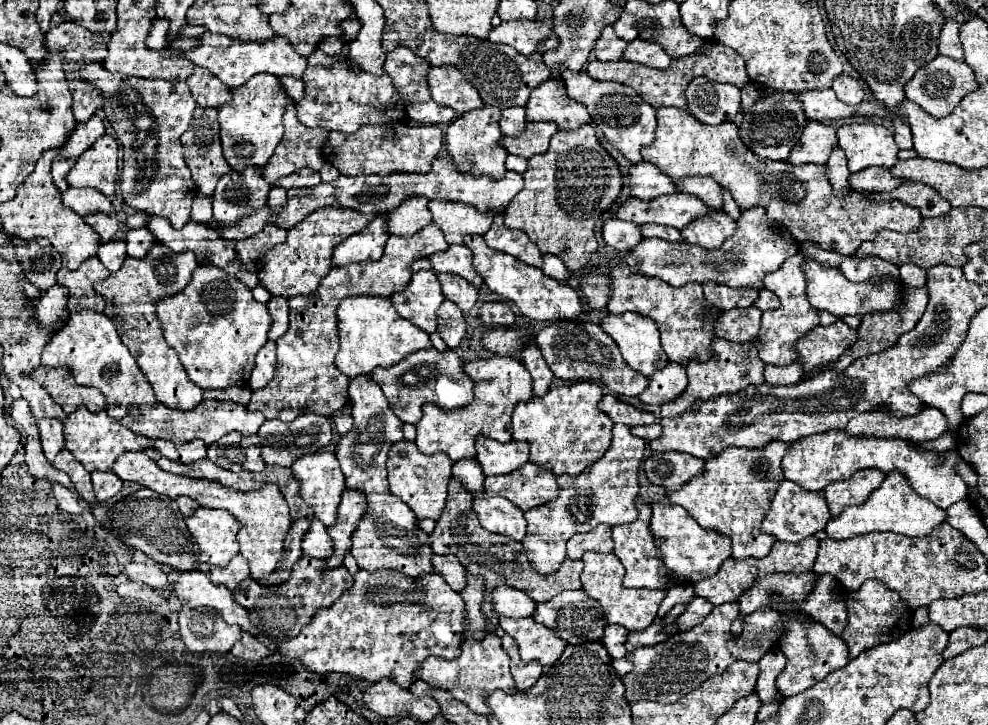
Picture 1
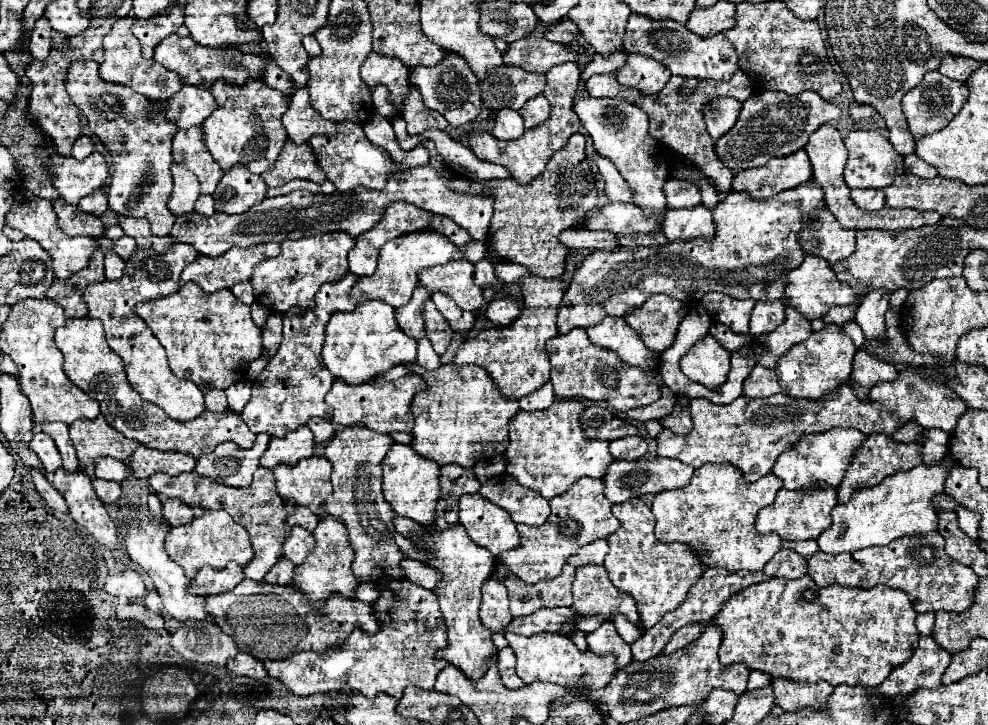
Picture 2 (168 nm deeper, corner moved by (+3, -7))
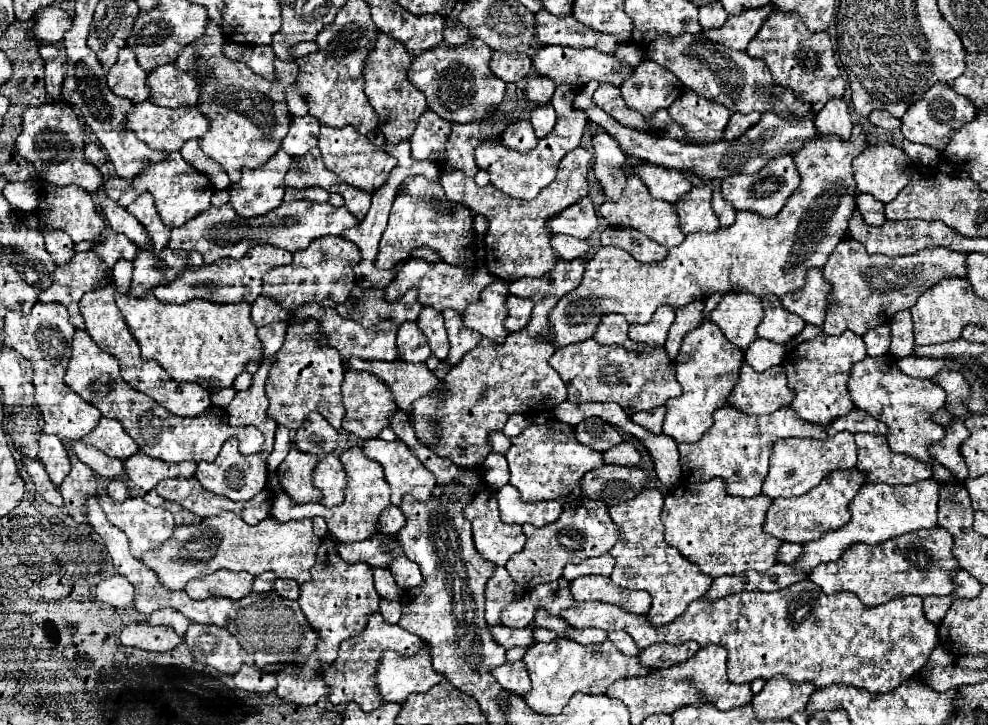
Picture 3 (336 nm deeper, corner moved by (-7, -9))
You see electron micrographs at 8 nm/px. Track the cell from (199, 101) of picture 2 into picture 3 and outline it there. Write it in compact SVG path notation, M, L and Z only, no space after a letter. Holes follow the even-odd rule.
M151 101L139 103L135 105L129 113L127 113L127 121L125 121L125 129L133 131L143 143L147 143L151 149L155 151L179 151L181 145L189 139L201 139L207 131L209 123L207 117L199 113L197 107L179 107L179 109L163 109L163 107L155 107Z

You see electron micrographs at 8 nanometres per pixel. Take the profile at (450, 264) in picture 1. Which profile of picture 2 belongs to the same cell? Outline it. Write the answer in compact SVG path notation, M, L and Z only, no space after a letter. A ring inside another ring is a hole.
M451 261L445 267L427 267L419 273L419 281L435 293L441 291L449 295L463 311L477 311L481 309L485 297L483 289L473 281L473 263L469 261Z

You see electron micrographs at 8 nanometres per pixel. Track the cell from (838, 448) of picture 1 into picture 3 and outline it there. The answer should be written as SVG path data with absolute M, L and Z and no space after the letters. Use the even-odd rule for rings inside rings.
M849 431L837 433L825 441L821 439L779 439L773 443L773 453L769 461L769 473L763 483L763 495L777 497L795 497L811 491L827 473L835 469L851 469L857 463L855 439Z

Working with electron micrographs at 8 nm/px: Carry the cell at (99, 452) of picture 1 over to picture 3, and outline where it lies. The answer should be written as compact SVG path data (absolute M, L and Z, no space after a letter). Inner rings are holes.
M107 417L99 419L97 427L83 437L83 443L89 443L101 449L105 455L121 461L137 453L135 441L125 433L125 429L115 419L107 419Z

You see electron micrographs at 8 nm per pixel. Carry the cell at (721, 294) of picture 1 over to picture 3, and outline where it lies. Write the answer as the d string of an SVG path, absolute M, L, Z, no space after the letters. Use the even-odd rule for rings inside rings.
M727 293L711 311L709 319L719 325L733 345L747 351L757 339L757 325L761 323L761 317L761 299L751 293Z

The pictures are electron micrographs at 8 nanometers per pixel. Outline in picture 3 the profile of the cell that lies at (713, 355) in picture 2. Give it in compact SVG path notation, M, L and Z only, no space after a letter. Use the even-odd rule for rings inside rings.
M705 321L693 331L689 331L675 359L677 381L683 393L665 403L667 413L663 433L675 439L677 443L699 441L703 431L707 431L713 425L713 411L725 405L725 399L737 381L741 363L743 363L743 351L735 349L735 345L729 339L725 339L725 335L719 331L715 323Z

